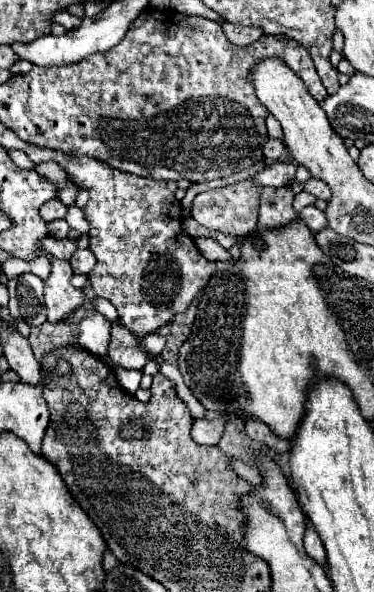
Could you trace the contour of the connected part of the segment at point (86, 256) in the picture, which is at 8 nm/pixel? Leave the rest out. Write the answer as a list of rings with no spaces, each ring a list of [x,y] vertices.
[[[84,249],[84,251],[76,251],[70,259],[72,267],[74,267],[74,273],[90,273],[96,265],[96,257],[90,249]]]

